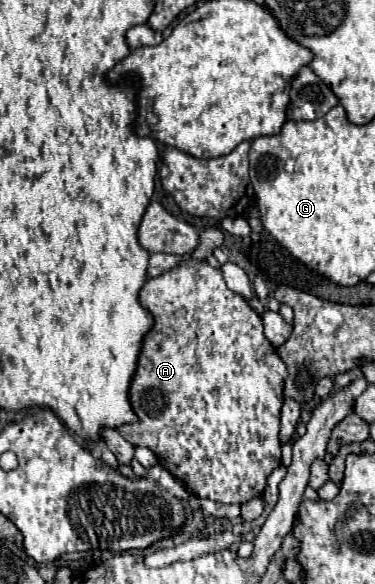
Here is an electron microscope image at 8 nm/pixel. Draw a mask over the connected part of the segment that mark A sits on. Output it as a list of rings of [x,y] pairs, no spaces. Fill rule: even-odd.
[[[190,255],[184,257],[184,261],[178,267],[174,267],[172,271],[166,271],[160,277],[148,279],[140,291],[140,303],[154,315],[154,327],[150,329],[150,333],[144,339],[144,347],[142,347],[142,353],[138,359],[138,371],[130,385],[130,401],[132,401],[136,415],[140,417],[140,423],[122,425],[118,429],[120,435],[134,447],[138,447],[138,445],[148,447],[158,457],[158,463],[166,471],[170,471],[178,481],[182,481],[188,487],[188,491],[192,491],[196,497],[202,497],[202,499],[208,497],[218,503],[238,503],[238,505],[246,503],[254,497],[260,497],[266,487],[266,479],[268,479],[270,471],[274,471],[280,465],[278,425],[280,425],[280,407],[284,403],[282,389],[284,389],[284,379],[288,375],[286,363],[280,359],[274,345],[262,333],[262,317],[248,305],[248,301],[242,295],[238,295],[226,287],[220,269],[210,267],[206,261],[192,259]]]

